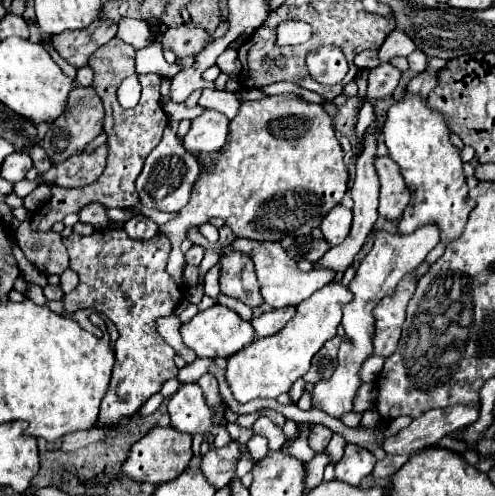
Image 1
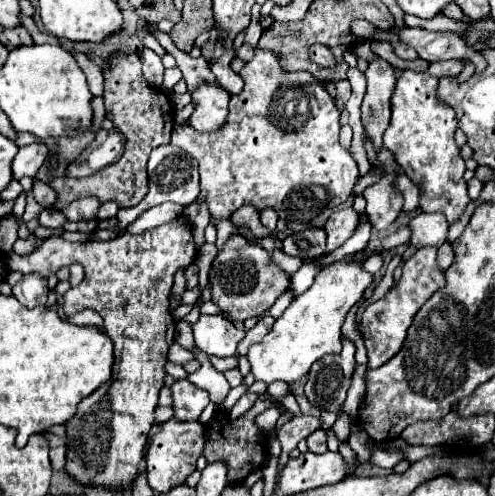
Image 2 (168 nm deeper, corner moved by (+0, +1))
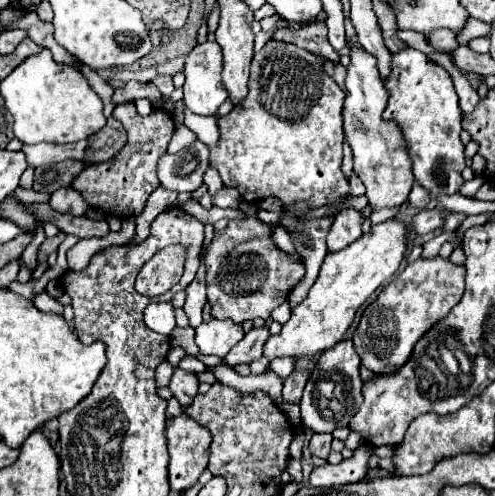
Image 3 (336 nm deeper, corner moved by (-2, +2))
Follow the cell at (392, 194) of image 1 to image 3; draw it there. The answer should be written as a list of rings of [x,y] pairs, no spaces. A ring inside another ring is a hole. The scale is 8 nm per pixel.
[[[415,184],[409,194],[409,204],[417,206],[417,208],[425,208],[429,204],[429,200],[431,200],[431,194],[421,184]]]

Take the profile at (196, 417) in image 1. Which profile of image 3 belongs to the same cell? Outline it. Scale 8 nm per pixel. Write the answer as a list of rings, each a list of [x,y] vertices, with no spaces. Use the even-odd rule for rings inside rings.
[[[181,368],[175,370],[175,374],[169,382],[169,390],[181,402],[181,406],[189,406],[193,402],[193,398],[197,396],[197,388],[199,388],[197,374],[181,370]]]

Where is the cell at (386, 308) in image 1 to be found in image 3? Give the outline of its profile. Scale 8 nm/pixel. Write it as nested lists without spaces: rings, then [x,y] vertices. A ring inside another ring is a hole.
[[[419,258],[407,268],[395,276],[377,296],[375,302],[371,302],[363,318],[353,334],[353,346],[357,354],[361,356],[361,364],[371,370],[373,374],[393,372],[395,368],[401,368],[411,358],[411,352],[415,344],[419,342],[419,336],[429,332],[447,312],[459,304],[465,290],[465,268],[455,266],[449,260],[443,258]]]

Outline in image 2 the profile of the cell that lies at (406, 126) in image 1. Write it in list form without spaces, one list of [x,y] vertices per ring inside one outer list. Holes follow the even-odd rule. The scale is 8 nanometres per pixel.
[[[403,71],[397,79],[395,93],[391,97],[391,123],[383,135],[385,147],[395,155],[403,173],[419,187],[421,213],[443,213],[447,223],[457,221],[471,197],[467,195],[467,183],[463,179],[465,163],[455,145],[453,133],[457,129],[457,117],[451,107],[437,101],[437,79],[429,73]]]

